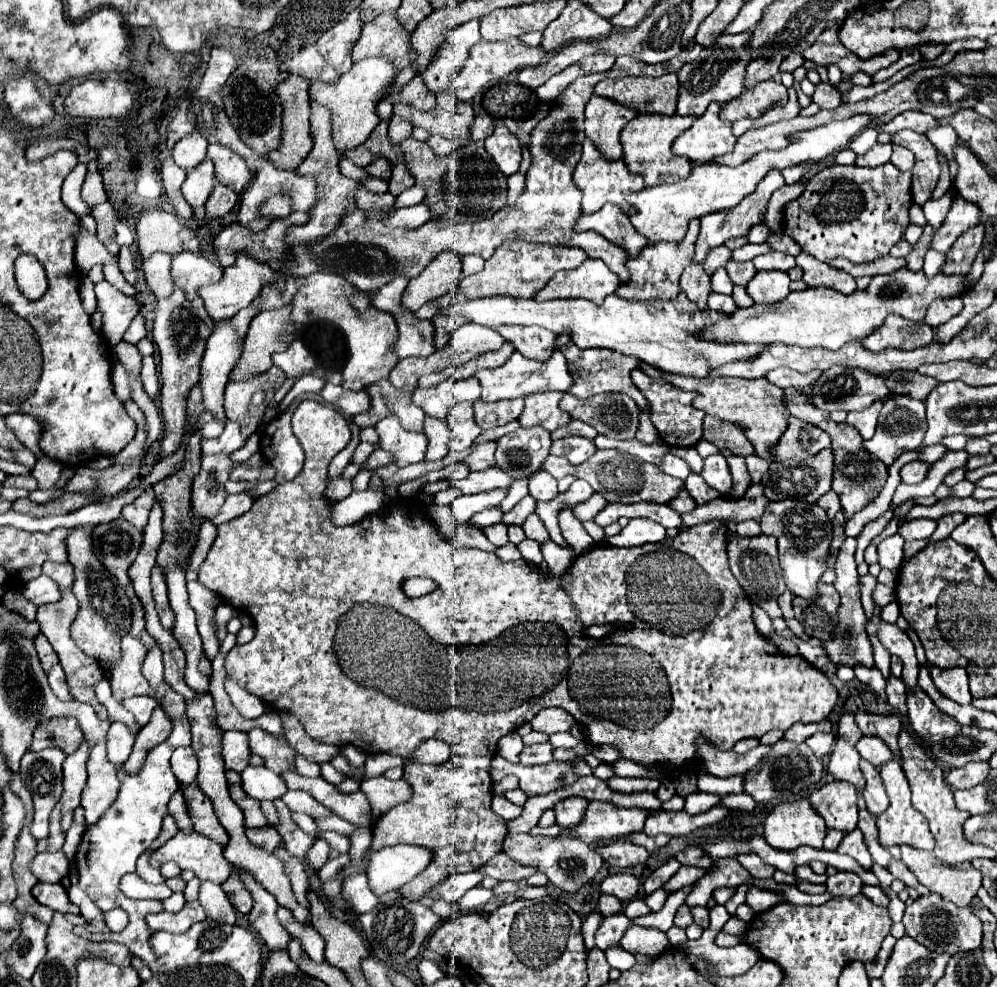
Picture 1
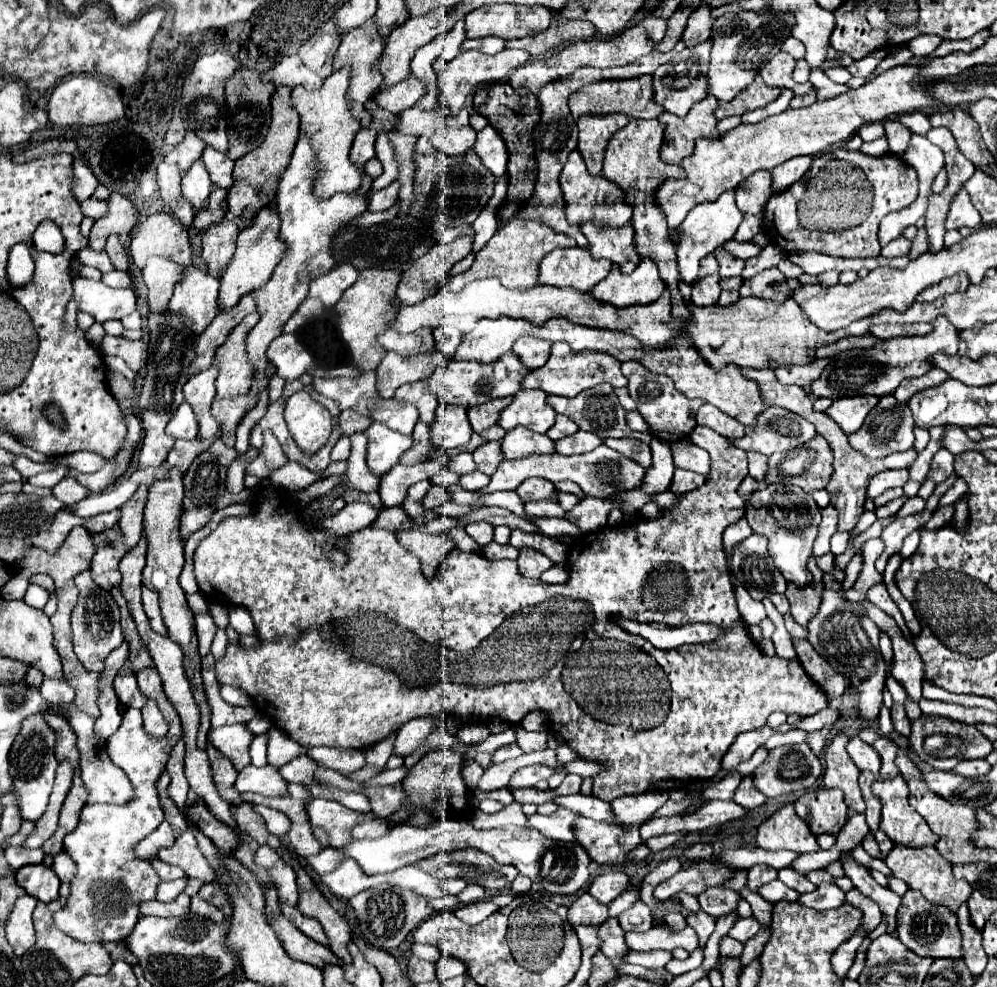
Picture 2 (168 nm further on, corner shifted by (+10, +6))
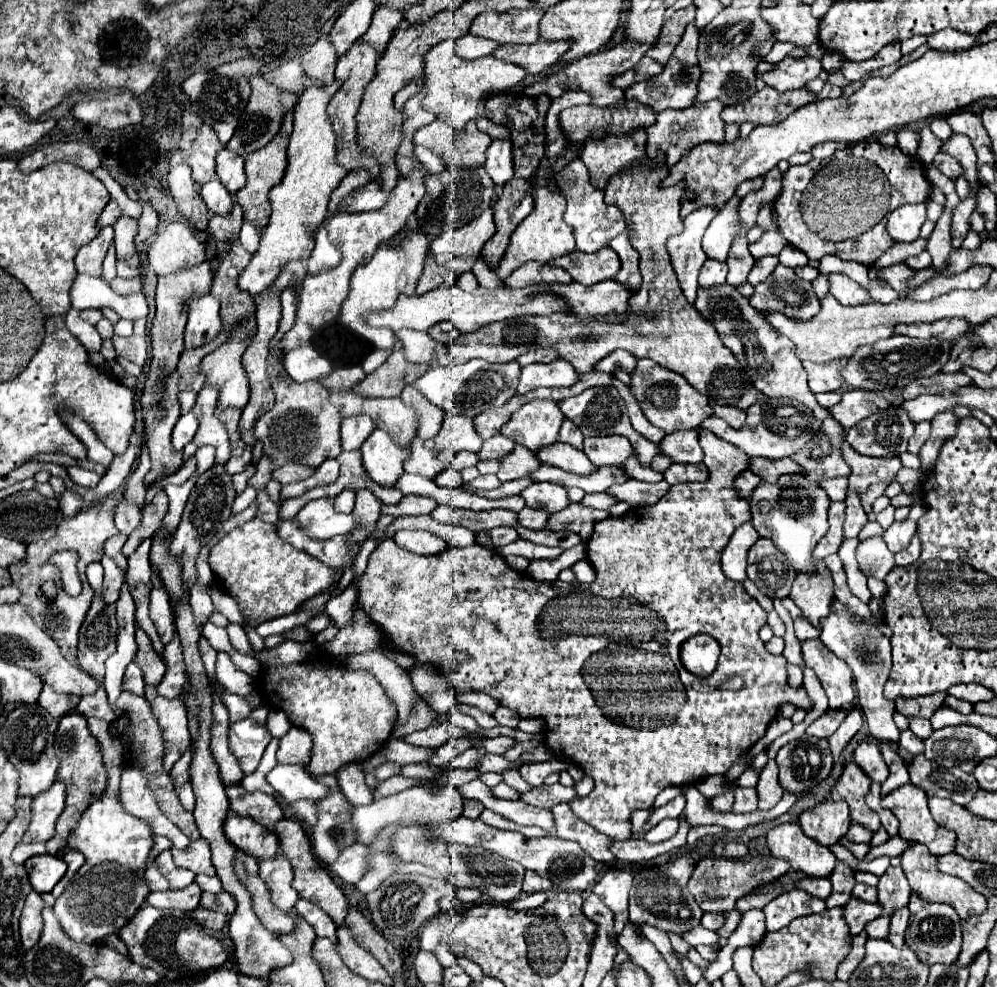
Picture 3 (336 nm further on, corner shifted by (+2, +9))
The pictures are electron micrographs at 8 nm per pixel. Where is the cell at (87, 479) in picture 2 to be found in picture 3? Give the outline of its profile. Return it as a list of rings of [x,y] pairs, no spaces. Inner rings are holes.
[[[69,466],[67,474],[75,484],[79,484],[83,488],[95,488],[97,482],[101,480],[101,476],[97,472],[89,472],[89,470],[83,470],[83,468],[77,468],[77,466]]]

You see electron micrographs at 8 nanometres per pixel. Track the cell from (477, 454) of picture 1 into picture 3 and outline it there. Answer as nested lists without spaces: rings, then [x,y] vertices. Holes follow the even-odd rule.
[[[515,446],[515,450],[511,450],[507,456],[503,456],[499,460],[497,478],[501,482],[517,480],[517,478],[523,478],[523,476],[529,476],[531,472],[535,472],[539,464],[541,462],[537,460],[537,456],[529,448]]]

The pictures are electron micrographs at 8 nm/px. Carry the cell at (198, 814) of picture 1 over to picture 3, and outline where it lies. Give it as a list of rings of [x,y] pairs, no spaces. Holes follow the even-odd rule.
[[[229,814],[223,822],[223,830],[225,830],[225,838],[235,848],[243,850],[245,854],[257,860],[273,858],[277,854],[277,844],[279,844],[277,836],[269,830],[265,830],[265,836],[263,836],[263,826],[259,822],[253,822],[251,818]]]

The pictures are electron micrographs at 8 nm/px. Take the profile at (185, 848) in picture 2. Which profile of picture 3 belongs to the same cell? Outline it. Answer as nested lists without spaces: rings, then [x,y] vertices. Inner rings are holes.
[[[199,838],[199,840],[191,842],[185,850],[171,848],[171,854],[173,854],[173,862],[175,862],[175,866],[193,870],[195,874],[215,876],[215,868],[213,868],[213,864],[211,864],[209,842],[207,842],[205,838]]]

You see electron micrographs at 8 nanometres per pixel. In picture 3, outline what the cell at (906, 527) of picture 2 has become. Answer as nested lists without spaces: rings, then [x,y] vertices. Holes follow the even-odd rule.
[[[915,504],[909,512],[909,516],[903,522],[893,522],[887,530],[885,530],[885,542],[887,548],[897,554],[901,550],[905,550],[911,542],[911,538],[917,532],[917,520],[921,518],[921,514],[925,514],[925,504]]]

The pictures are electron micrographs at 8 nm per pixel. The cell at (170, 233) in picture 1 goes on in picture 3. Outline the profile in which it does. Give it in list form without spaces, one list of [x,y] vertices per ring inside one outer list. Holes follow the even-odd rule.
[[[175,220],[155,232],[149,242],[147,260],[155,274],[169,274],[173,270],[203,262],[205,246],[185,222]]]

